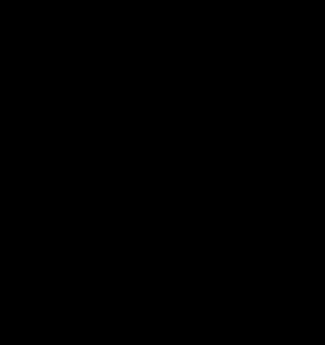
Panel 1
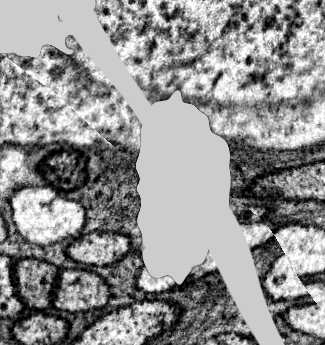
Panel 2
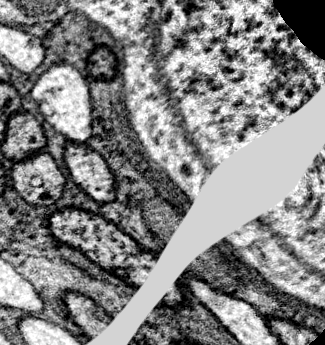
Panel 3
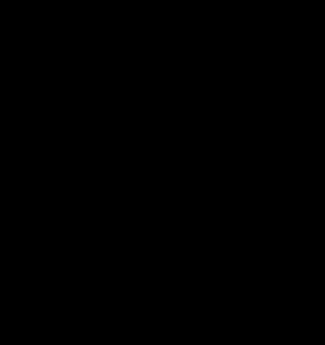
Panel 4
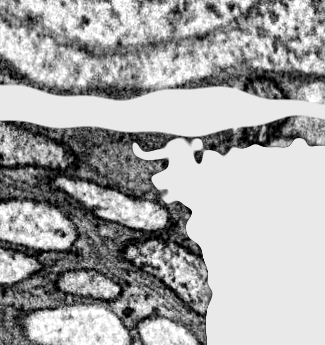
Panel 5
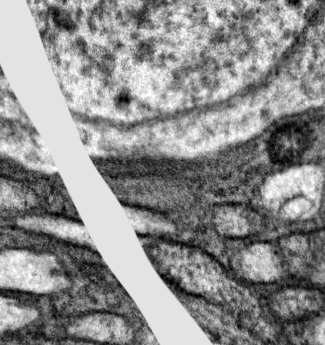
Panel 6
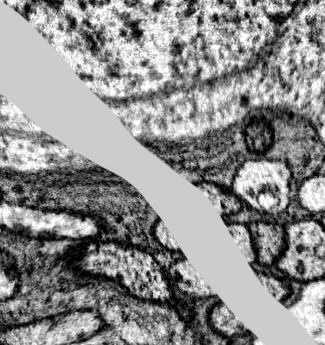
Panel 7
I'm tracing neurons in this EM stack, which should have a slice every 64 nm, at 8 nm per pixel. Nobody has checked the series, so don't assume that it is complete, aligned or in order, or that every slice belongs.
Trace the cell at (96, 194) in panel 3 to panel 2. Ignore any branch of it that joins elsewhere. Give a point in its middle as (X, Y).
(96, 249)

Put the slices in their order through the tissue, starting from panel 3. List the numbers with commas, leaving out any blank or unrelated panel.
3, 7, 6, 5, 2

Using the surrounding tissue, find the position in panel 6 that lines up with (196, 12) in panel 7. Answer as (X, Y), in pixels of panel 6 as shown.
(208, 35)

